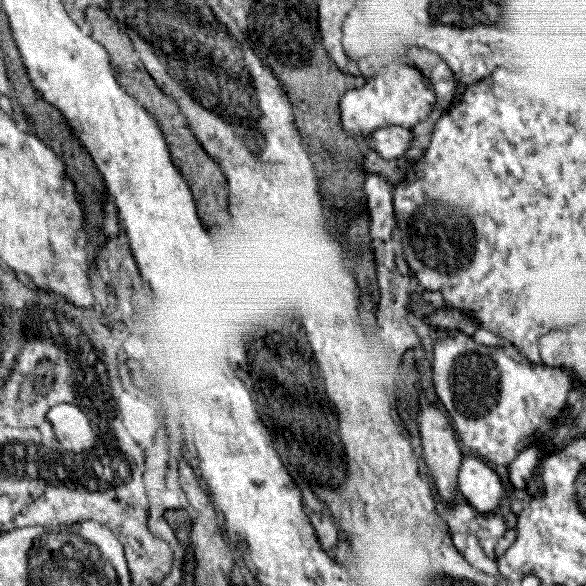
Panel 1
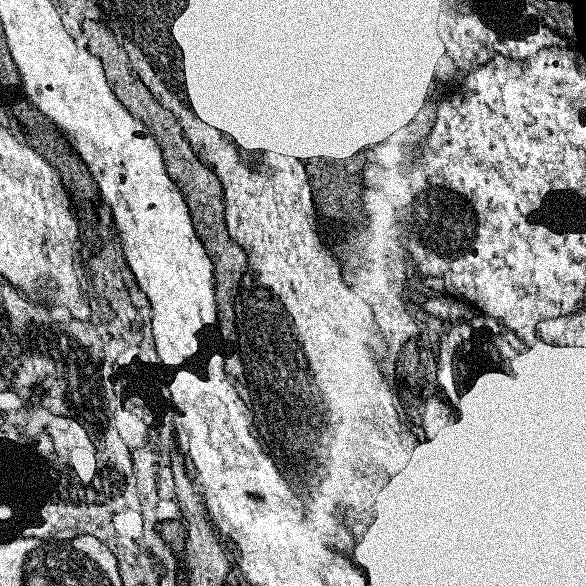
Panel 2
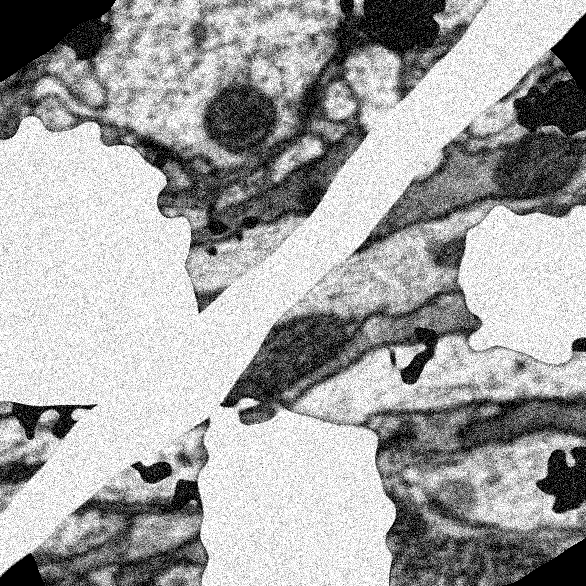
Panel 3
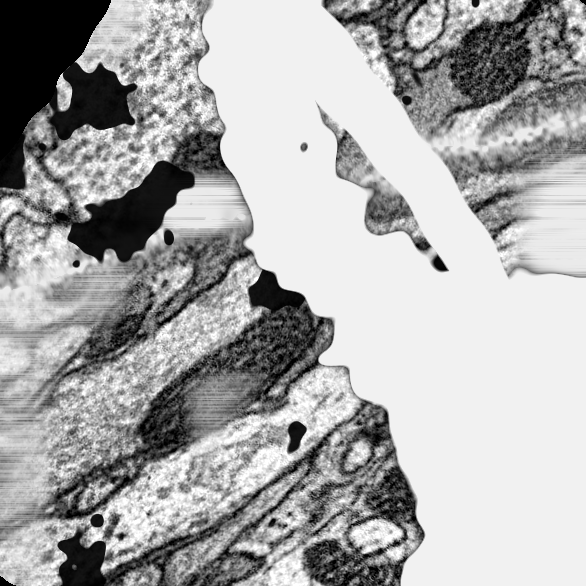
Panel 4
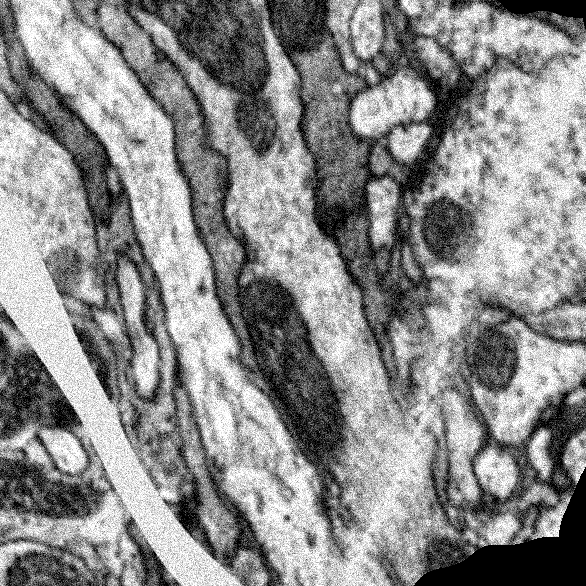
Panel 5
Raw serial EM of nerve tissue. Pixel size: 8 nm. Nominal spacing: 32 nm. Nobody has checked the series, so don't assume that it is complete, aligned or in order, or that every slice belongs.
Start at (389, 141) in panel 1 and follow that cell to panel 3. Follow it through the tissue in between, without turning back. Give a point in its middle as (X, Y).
(338, 102)

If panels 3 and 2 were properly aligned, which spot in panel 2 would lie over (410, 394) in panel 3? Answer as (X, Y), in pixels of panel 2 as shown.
(150, 266)

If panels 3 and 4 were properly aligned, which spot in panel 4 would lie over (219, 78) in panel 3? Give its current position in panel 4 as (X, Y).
(170, 135)

